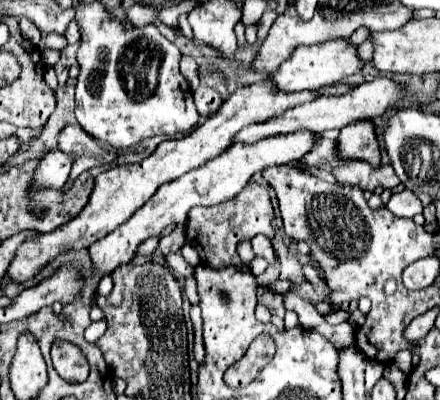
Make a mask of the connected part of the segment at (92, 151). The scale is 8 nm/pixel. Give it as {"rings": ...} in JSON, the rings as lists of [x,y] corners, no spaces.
{"rings":[[[66,126],[60,132],[58,146],[60,146],[62,152],[68,152],[68,156],[72,158],[72,170],[70,170],[70,176],[68,176],[68,180],[63,187],[64,191],[69,190],[72,184],[76,182],[76,178],[82,172],[86,172],[88,168],[114,160],[114,154],[106,152],[100,146],[100,142],[96,142],[80,126]]]}

